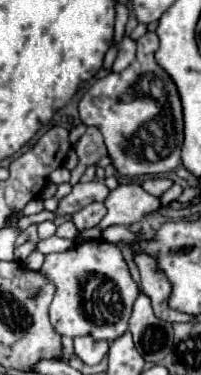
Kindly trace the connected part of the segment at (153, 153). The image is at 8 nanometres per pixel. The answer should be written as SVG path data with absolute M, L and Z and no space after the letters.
M148 31L138 39L136 59L120 73L108 73L106 77L98 79L80 99L80 119L86 125L94 125L104 135L104 143L108 147L108 155L112 157L114 167L118 173L126 177L136 175L156 175L174 171L180 165L180 147L184 141L184 115L182 115L182 101L180 93L172 81L172 77L156 63L154 53L158 49L158 35Z

